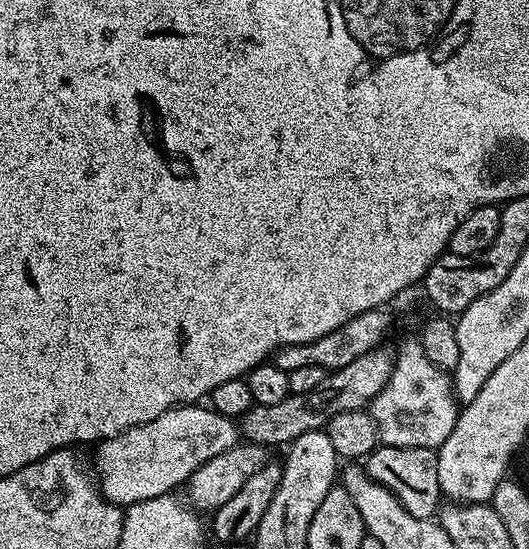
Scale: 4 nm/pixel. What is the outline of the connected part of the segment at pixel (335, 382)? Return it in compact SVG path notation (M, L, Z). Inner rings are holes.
M378 345L372 351L363 353L355 361L336 368L332 373L326 374L325 379L311 393L302 395L290 394L283 401L266 407L253 406L247 414L239 420L239 431L248 442L260 443L272 449L282 443L288 445L308 431L319 431L326 423L339 413L351 413L368 408L374 397L383 390L393 372L395 355L388 351L385 345Z

